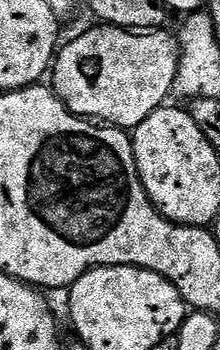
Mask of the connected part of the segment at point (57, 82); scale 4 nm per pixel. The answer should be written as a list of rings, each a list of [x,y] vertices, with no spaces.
[[[104,23],[98,24],[95,27],[89,27],[85,34],[79,35],[74,41],[65,41],[60,46],[59,52],[56,54],[55,60],[51,66],[51,88],[56,93],[57,98],[67,106],[71,112],[77,117],[84,117],[86,119],[96,119],[98,122],[104,123],[109,127],[116,127],[126,131],[132,131],[136,125],[143,123],[143,119],[147,119],[147,115],[151,115],[156,109],[162,108],[166,104],[165,101],[174,92],[173,84],[175,83],[175,75],[177,68],[181,62],[181,55],[179,52],[179,41],[176,36],[173,37],[166,31],[134,31],[132,29],[119,29],[115,25],[106,25]]]

